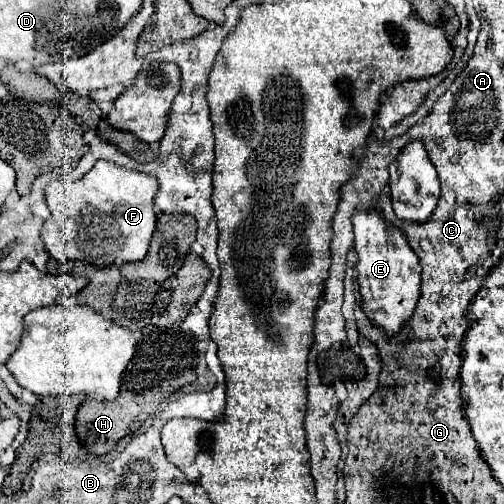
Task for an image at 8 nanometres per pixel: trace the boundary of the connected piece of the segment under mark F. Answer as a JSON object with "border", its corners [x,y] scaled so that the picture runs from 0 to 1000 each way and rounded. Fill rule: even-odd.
{"border":[[[198,315],[163,355],[135,359],[131,351],[115,351],[95,363],[91,403],[103,419],[103,427],[99,427],[99,435],[87,438],[79,470],[87,474],[95,498],[103,506],[111,506],[115,514],[159,514],[159,518],[187,522],[194,530],[214,530],[218,522],[242,526],[242,522],[258,522],[258,518],[278,518],[278,514],[286,514],[298,470],[310,454],[310,427],[306,427],[306,399],[302,399],[310,379],[313,379],[313,359],[306,351],[278,343],[274,335],[258,335],[254,327],[230,327],[230,323]],[[218,387],[222,387],[222,427],[167,435],[167,423],[187,423],[187,403],[194,395],[210,399]]]}

